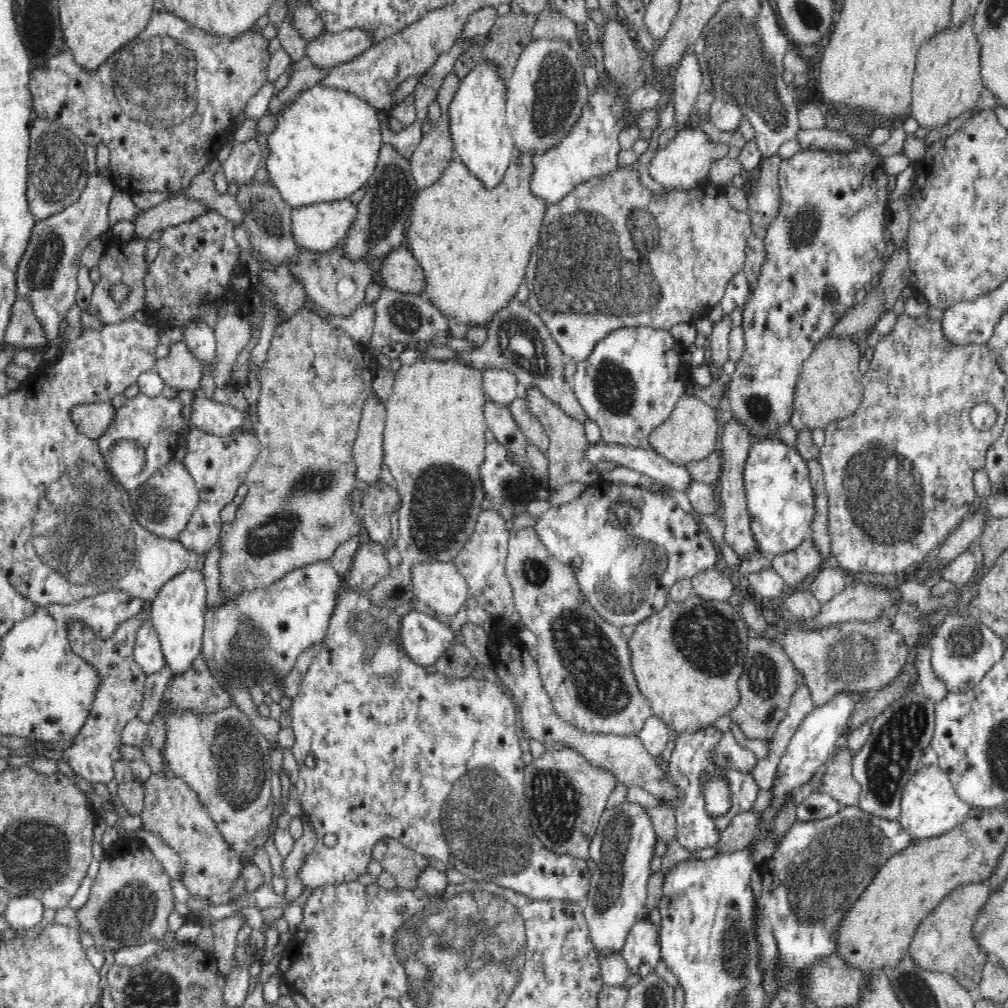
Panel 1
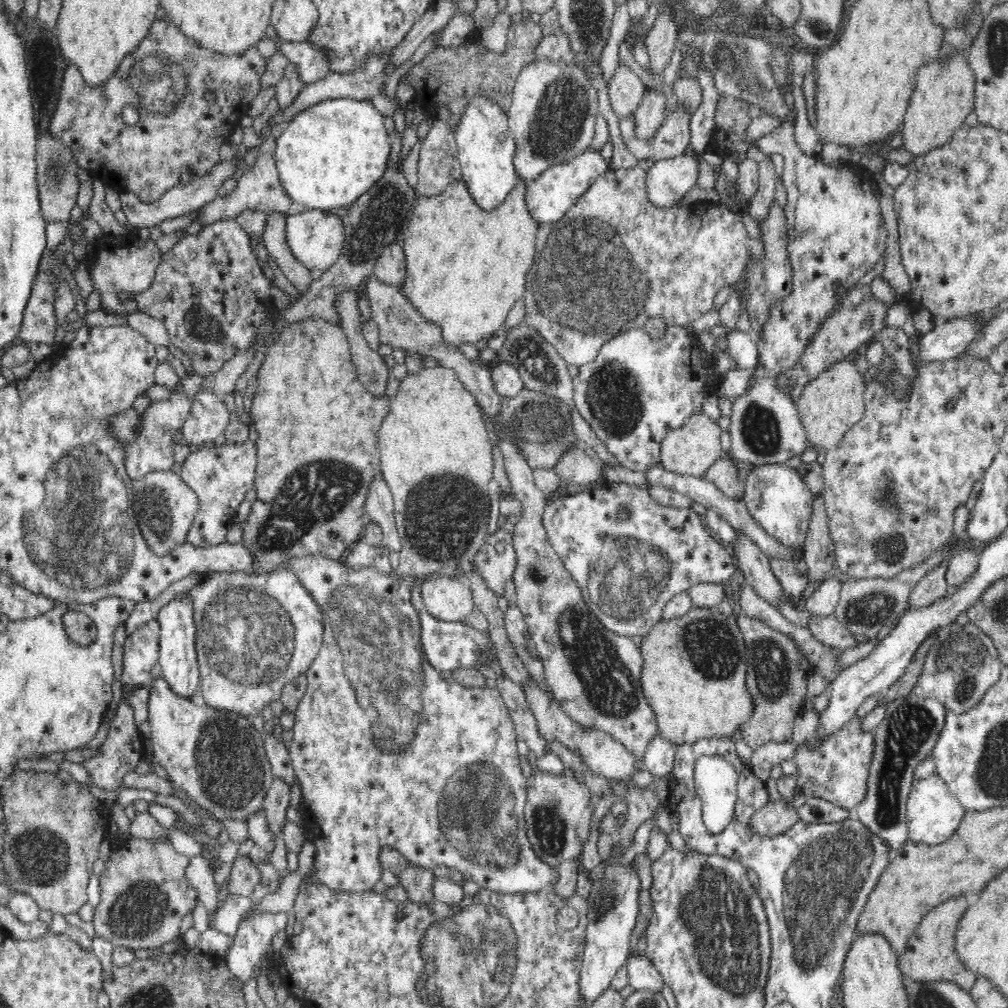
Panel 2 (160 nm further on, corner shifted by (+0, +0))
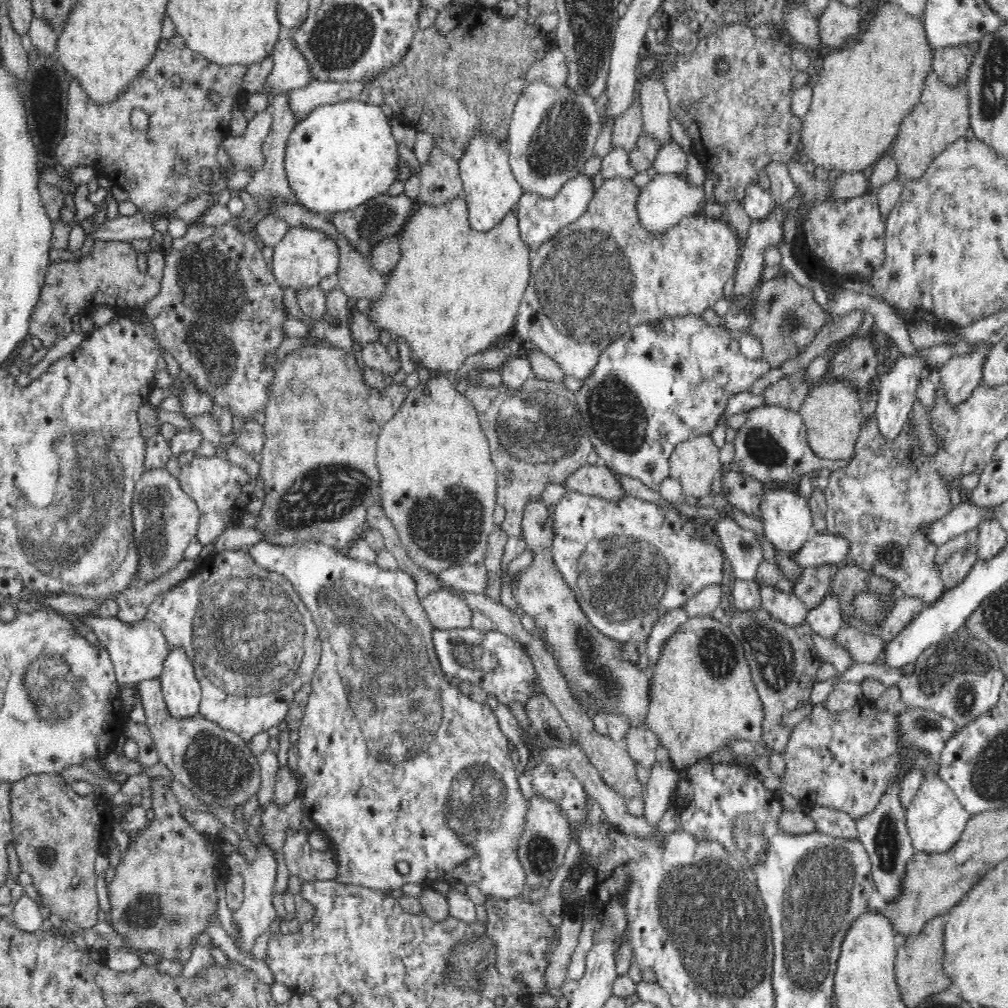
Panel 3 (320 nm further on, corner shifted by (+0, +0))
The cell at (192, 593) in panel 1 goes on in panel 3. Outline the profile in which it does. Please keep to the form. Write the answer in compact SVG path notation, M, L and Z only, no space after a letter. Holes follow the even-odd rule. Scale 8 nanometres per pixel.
M183 646L170 648L159 680L166 706L174 718L192 718L199 714L201 684L196 678L193 661Z

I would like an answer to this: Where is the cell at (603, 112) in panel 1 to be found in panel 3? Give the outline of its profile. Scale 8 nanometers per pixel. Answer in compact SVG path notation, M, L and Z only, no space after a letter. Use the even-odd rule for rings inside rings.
M579 173L566 181L566 184L563 184L562 188L556 193L556 198L552 198L552 200L542 198L536 192L524 192L515 212L522 240L525 240L530 256L536 253L536 250L542 246L543 241L550 240L561 228L578 220L578 217L582 216L588 209L590 200L593 198L592 194L594 194L592 182L588 180L587 175L582 176Z

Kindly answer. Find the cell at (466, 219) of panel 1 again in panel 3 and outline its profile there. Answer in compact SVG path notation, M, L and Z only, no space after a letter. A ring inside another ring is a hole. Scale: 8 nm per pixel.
M455 197L451 202L444 205L428 205L425 204L418 208L418 212L409 218L397 237L401 246L401 259L398 264L390 271L385 278L385 289L383 293L376 299L372 300L371 308L368 312L369 318L374 321L376 328L386 330L391 335L391 339L403 338L412 351L411 358L413 362L419 363L429 371L446 371L460 370L462 362L472 356L478 354L485 349L490 349L499 340L508 338L514 334L512 327L515 326L515 318L518 312L519 304L523 299L526 287L529 285L531 275L531 256L529 248L526 246L525 240L522 240L519 222L515 210L511 210L502 220L488 230L488 232L476 232L470 228L468 218L468 206L464 198Z

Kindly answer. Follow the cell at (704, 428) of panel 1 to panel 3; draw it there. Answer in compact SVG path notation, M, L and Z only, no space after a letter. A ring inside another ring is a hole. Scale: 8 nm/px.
M700 433L698 436L690 436L676 444L669 458L669 477L678 480L681 484L682 500L691 503L696 498L704 498L710 494L714 476L722 473L723 466L720 464L718 447L712 442L710 433Z

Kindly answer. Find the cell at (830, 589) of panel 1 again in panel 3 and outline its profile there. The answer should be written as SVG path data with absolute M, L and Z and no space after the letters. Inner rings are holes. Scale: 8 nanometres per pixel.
M829 592L820 605L807 613L806 620L815 634L826 640L833 640L836 632L840 631L844 624L838 596Z

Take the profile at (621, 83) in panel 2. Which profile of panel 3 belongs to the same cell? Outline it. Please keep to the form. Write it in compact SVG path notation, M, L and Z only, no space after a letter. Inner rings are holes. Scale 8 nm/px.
M639 92L635 95L631 108L626 113L620 114L619 118L614 118L612 129L612 147L622 147L626 152L632 152L639 137L643 134Z

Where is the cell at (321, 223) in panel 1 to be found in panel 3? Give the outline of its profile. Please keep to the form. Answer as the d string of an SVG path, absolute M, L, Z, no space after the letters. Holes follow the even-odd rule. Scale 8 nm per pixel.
M290 225L290 230L282 240L273 247L272 267L275 280L282 288L290 290L304 290L319 286L320 280L338 271L340 264L339 248L332 236L325 236L318 228L309 225Z

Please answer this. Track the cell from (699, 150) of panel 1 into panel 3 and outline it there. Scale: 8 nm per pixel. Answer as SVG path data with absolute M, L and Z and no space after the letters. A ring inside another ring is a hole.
M660 173L641 188L638 198L638 216L653 236L666 232L671 225L678 224L684 216L694 215L700 211L700 203L705 202L703 189L692 186L682 173Z

